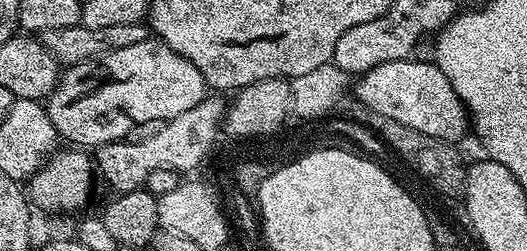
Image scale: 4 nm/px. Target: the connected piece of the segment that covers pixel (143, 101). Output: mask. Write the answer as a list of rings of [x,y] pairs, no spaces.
[[[149,38],[145,42],[136,42],[133,46],[124,46],[122,50],[113,50],[101,54],[92,60],[86,60],[80,64],[72,64],[60,75],[59,80],[55,84],[55,89],[45,101],[45,107],[49,118],[53,122],[53,126],[59,131],[60,137],[64,141],[68,140],[71,146],[87,146],[83,144],[95,144],[94,146],[102,146],[104,144],[113,144],[122,141],[126,137],[129,130],[133,130],[133,126],[137,126],[141,122],[157,122],[158,120],[172,120],[177,118],[177,114],[185,114],[185,110],[193,110],[193,106],[197,106],[197,102],[201,102],[209,95],[209,89],[205,78],[201,78],[201,72],[193,66],[193,62],[189,62],[181,54],[177,54],[171,47],[158,38]]]

